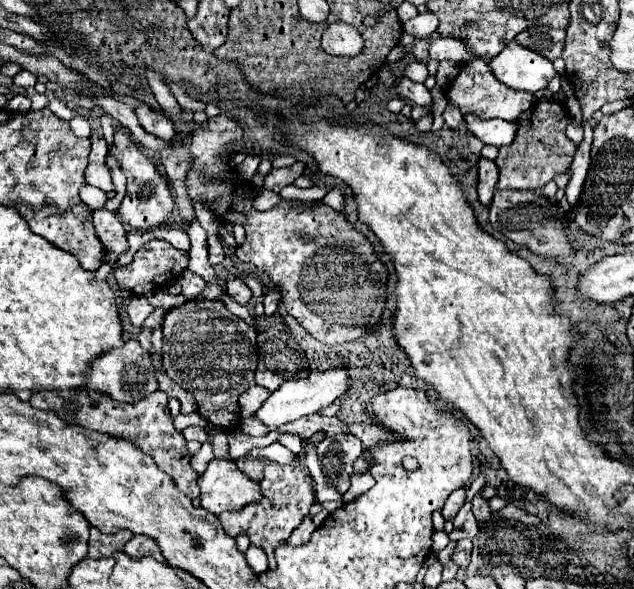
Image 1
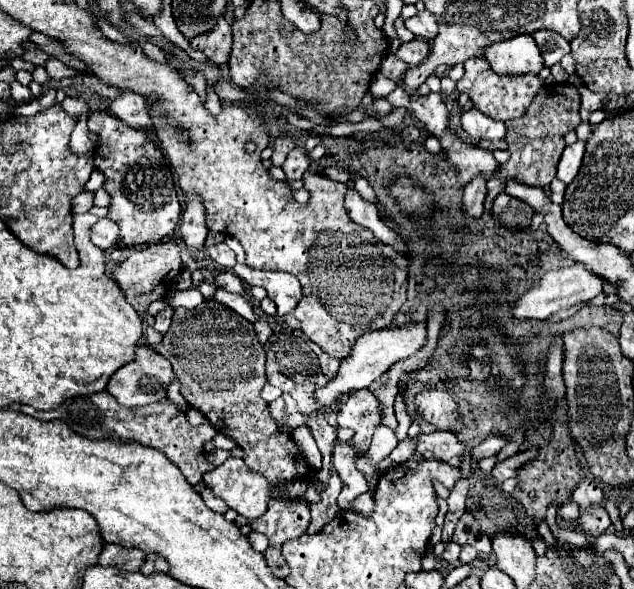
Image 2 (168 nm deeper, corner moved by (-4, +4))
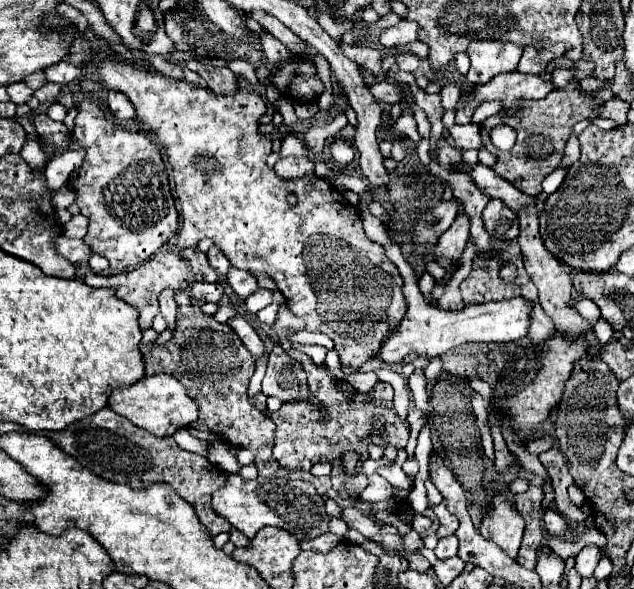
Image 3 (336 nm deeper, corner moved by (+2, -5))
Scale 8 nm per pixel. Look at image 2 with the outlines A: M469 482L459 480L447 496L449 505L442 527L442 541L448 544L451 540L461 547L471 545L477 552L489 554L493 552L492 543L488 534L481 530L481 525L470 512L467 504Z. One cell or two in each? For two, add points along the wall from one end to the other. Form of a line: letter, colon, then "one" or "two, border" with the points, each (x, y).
A: two, border (468, 507), (456, 521), (452, 532), (453, 539)

